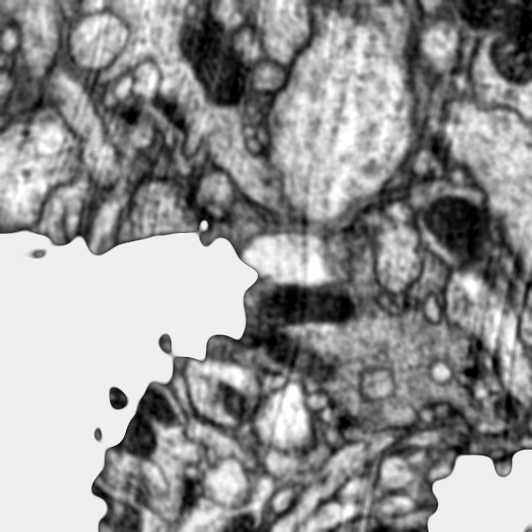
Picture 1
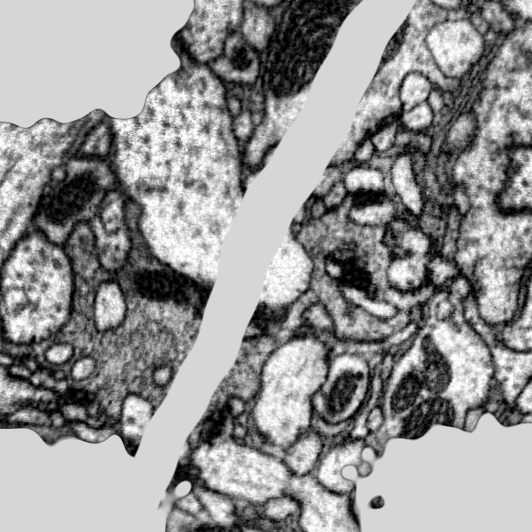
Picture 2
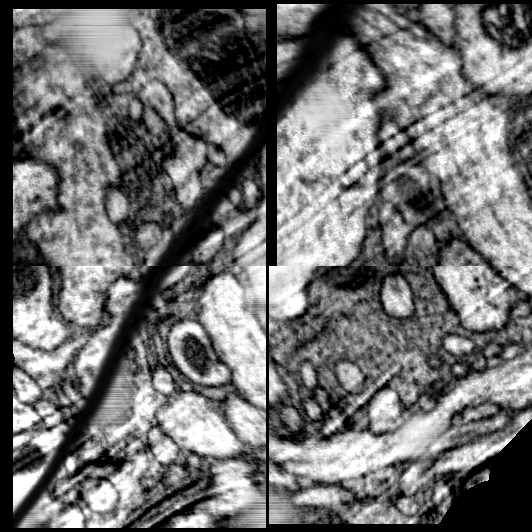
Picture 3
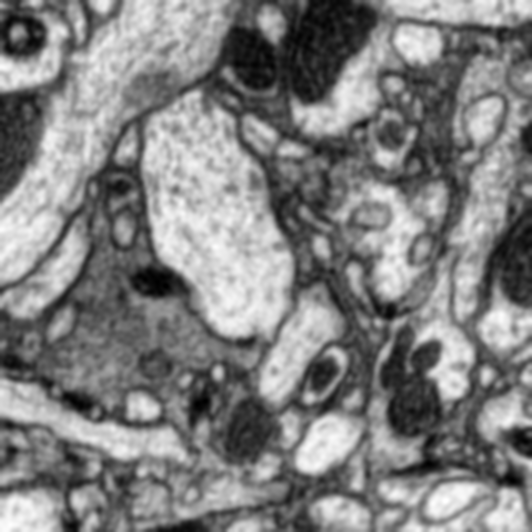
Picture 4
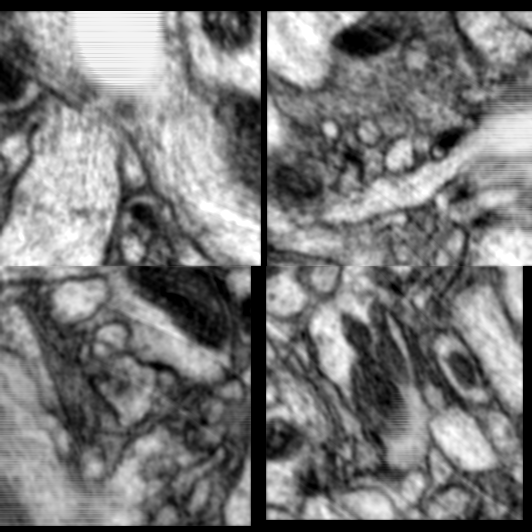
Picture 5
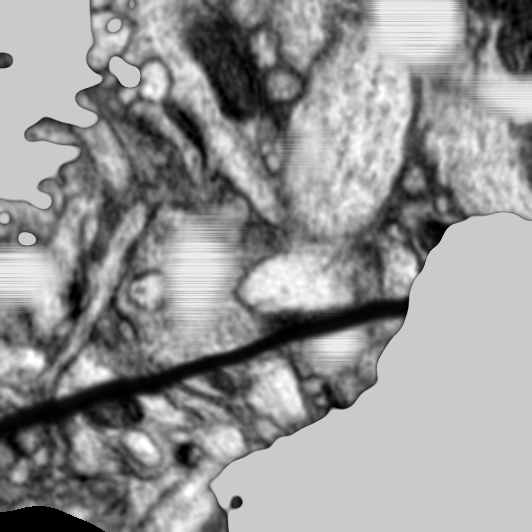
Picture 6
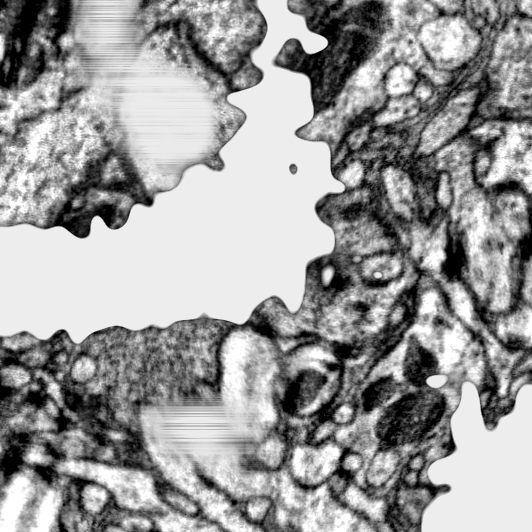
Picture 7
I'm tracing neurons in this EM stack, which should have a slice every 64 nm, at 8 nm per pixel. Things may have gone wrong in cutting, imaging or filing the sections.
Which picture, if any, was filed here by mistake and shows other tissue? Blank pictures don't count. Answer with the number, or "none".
none

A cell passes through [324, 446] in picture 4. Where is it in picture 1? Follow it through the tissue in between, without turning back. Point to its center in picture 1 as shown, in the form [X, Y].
[226, 484]

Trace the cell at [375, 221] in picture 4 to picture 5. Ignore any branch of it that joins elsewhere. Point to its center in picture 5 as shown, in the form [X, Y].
[158, 468]

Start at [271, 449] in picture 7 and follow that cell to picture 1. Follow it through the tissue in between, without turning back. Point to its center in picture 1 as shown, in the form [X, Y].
[291, 468]

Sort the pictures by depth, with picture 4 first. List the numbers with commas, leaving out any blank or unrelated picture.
4, 5, 3, 2, 7, 6, 1

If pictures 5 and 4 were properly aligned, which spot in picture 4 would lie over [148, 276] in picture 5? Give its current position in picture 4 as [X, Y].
[357, 21]

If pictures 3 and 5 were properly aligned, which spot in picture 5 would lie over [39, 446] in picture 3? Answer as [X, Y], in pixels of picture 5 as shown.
[281, 427]

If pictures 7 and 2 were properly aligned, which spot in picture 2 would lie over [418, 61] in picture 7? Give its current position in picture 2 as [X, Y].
[429, 66]

